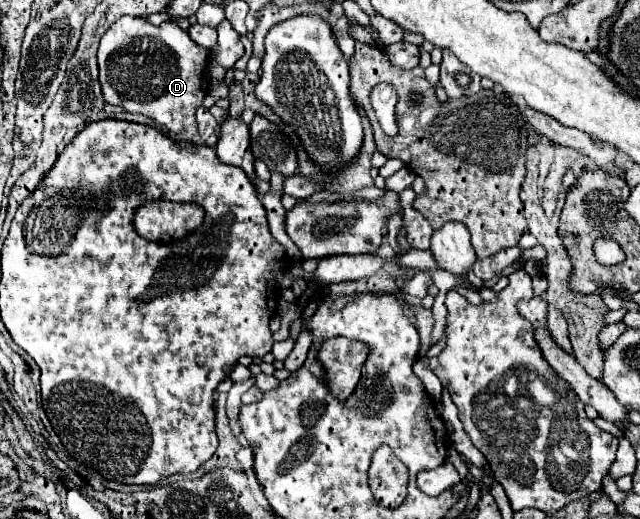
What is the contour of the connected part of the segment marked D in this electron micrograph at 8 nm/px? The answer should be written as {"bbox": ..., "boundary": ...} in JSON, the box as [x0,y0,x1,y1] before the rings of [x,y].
{"bbox":[98,17,210,141],"boundary":[[[120,17],[98,47],[100,85],[104,101],[122,105],[130,113],[142,113],[164,125],[176,141],[192,141],[198,135],[196,109],[210,87],[208,53],[198,47],[174,21],[150,25],[142,17]]]}

